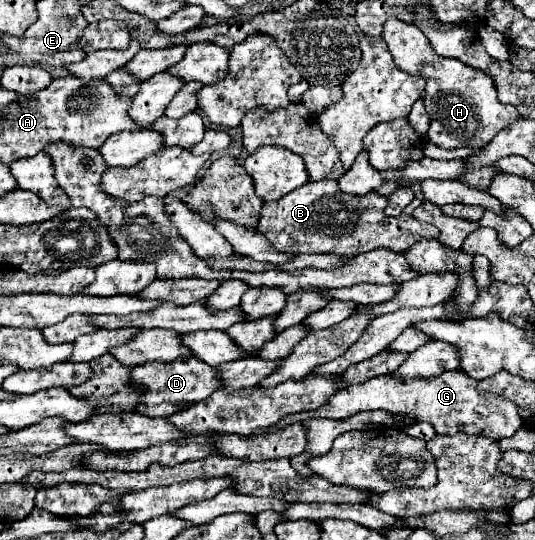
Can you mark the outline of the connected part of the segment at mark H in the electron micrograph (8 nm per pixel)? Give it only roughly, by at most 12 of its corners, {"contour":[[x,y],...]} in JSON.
{"contour":[[383,24],[393,62],[425,78],[427,138],[489,142],[519,118],[493,78],[437,56],[417,26]]}

